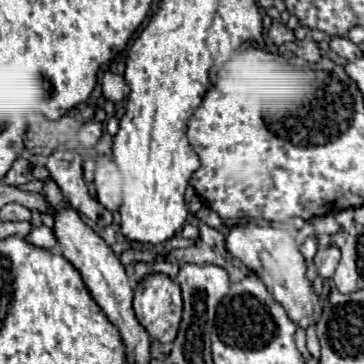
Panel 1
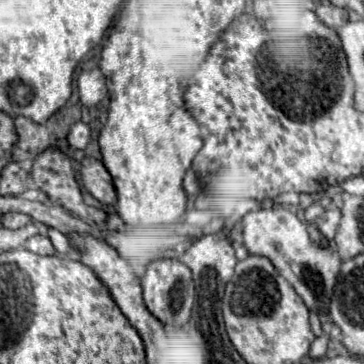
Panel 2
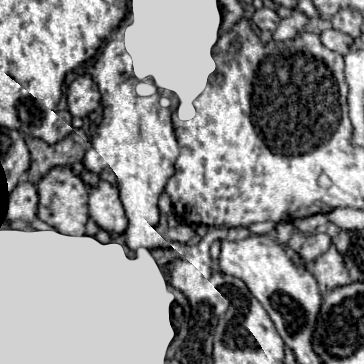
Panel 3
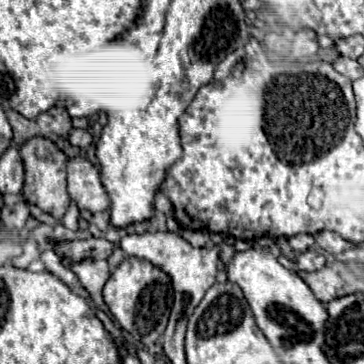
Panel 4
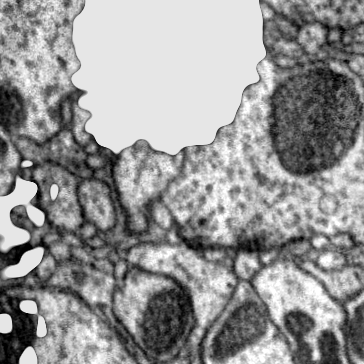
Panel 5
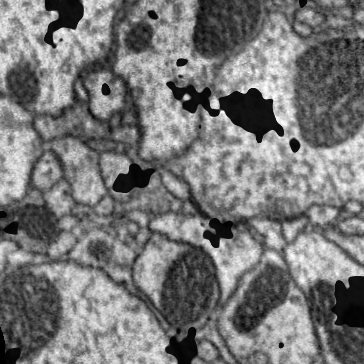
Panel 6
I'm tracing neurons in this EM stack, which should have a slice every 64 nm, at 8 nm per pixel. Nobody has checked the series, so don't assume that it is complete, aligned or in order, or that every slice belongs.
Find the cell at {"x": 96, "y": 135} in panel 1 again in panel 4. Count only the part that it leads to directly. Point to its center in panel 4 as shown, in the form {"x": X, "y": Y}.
{"x": 80, "y": 139}

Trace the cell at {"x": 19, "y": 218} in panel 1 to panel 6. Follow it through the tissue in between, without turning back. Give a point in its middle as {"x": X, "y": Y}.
{"x": 59, "y": 199}

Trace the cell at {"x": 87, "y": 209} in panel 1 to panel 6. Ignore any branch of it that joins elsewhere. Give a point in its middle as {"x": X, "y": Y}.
{"x": 81, "y": 164}

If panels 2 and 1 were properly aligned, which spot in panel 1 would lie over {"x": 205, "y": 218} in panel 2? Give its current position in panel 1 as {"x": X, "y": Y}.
{"x": 198, "y": 232}

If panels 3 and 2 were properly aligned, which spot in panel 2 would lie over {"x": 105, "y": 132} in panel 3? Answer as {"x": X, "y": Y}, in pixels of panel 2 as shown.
{"x": 113, "y": 127}

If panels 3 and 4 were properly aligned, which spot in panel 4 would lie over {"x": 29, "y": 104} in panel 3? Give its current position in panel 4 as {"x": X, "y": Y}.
{"x": 6, "y": 81}

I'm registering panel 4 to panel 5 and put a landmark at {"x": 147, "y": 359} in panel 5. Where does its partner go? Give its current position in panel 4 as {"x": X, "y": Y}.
{"x": 132, "y": 341}

